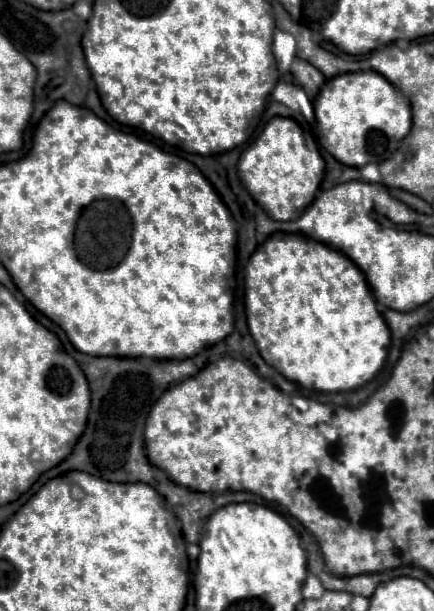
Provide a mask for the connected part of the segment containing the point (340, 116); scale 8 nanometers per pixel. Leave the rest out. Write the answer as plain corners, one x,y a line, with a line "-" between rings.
377,71
345,73
329,79
315,98
314,113
319,145
349,167
361,167
369,161
389,157
389,147
397,147
411,129
411,107
407,99

